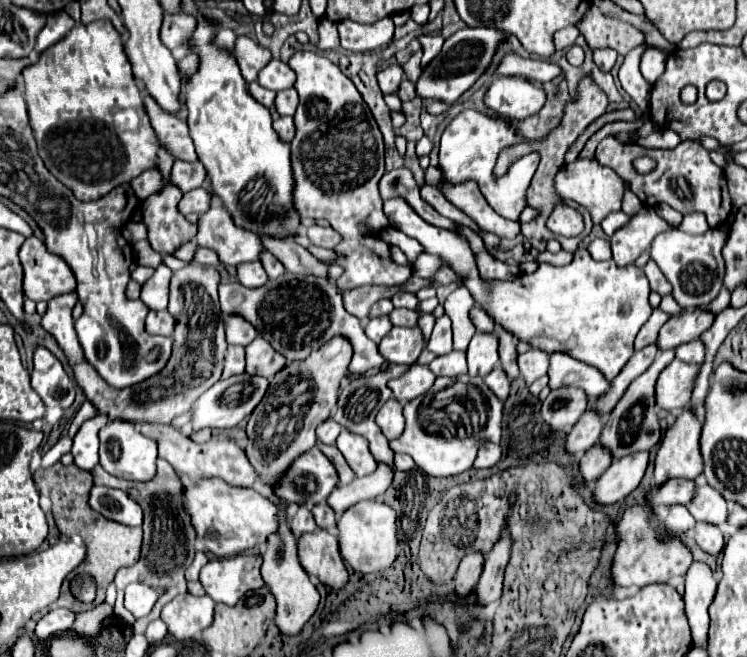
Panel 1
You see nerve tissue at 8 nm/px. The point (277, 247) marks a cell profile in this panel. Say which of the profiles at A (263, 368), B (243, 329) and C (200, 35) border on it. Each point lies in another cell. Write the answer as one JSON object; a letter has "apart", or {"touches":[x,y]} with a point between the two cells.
{"A":"apart","B":"apart","C":{"touches":[276,236]}}

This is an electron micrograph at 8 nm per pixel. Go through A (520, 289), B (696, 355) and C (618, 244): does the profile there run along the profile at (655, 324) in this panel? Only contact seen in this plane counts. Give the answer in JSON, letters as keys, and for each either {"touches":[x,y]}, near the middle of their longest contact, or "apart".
{"A":{"touches":[639,330]},"B":"apart","C":"apart"}

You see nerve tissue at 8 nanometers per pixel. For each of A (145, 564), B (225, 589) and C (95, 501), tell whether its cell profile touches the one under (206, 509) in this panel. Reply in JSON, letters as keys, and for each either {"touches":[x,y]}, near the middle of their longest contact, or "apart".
{"A":{"touches":[187,512]},"B":{"touches":[232,555]},"C":"apart"}

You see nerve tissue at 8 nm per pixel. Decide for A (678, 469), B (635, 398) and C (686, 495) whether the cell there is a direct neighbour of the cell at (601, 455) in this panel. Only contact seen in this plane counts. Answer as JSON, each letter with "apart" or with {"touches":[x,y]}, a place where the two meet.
{"A":"apart","B":{"touches":[606,449]},"C":"apart"}

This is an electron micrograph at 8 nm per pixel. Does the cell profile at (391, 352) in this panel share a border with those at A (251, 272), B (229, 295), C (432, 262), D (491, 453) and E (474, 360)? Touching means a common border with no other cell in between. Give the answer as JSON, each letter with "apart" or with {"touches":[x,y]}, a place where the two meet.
{"A":"apart","B":{"touches":[380,353]},"C":"apart","D":"apart","E":"apart"}

